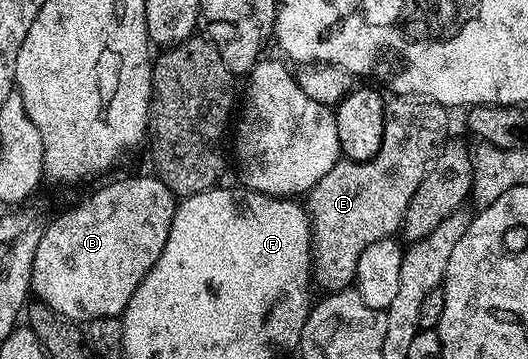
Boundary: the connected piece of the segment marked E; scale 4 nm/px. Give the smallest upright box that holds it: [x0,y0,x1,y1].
[304,98,448,293]

